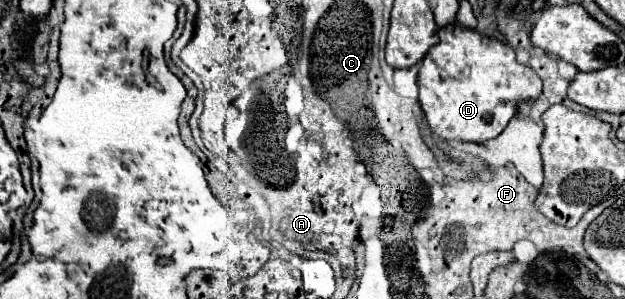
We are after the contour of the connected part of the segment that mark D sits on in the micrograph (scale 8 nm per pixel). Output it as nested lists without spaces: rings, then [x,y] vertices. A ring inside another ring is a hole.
[[[460,24],[444,26],[444,28],[440,28],[438,34],[440,34],[440,42],[428,50],[428,54],[420,62],[420,70],[418,70],[418,86],[420,86],[418,100],[420,100],[422,112],[424,112],[430,128],[448,140],[488,142],[488,140],[496,138],[508,126],[508,122],[516,116],[518,102],[534,100],[540,94],[540,88],[542,88],[540,78],[536,76],[536,72],[532,68],[518,64],[514,50],[496,38],[488,38],[488,36],[478,34],[476,30],[468,30]]]

